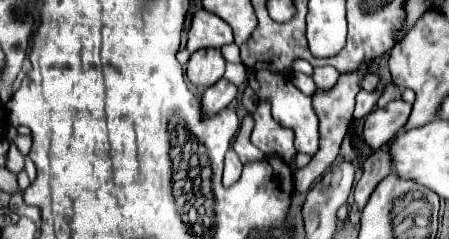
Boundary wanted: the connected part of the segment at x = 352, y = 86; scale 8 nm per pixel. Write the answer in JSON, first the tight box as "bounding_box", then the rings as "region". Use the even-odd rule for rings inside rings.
{"bounding_box":[296,72,364,194],"region":[[[356,72],[356,74],[342,74],[338,84],[324,92],[324,90],[318,90],[314,96],[312,96],[312,102],[314,102],[314,110],[320,118],[320,150],[312,156],[310,164],[300,168],[298,170],[298,176],[296,176],[296,192],[300,194],[306,194],[310,190],[310,186],[314,184],[314,180],[318,180],[330,166],[332,162],[336,160],[338,152],[340,152],[340,144],[344,140],[344,136],[348,134],[348,126],[350,126],[350,120],[352,120],[352,110],[354,110],[354,98],[356,94],[360,92],[360,78],[362,78],[364,72]]]}

